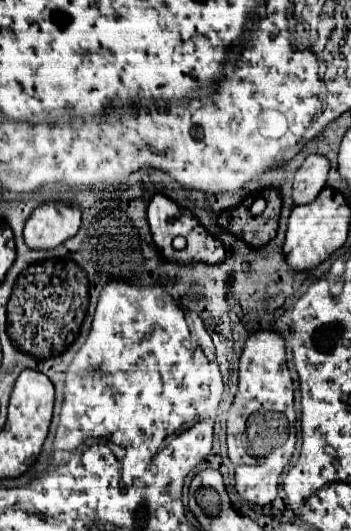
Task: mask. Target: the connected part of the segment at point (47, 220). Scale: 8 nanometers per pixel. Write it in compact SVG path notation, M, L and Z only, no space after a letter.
M43 204L25 224L25 244L33 250L51 250L73 238L81 224L81 212L75 206Z

